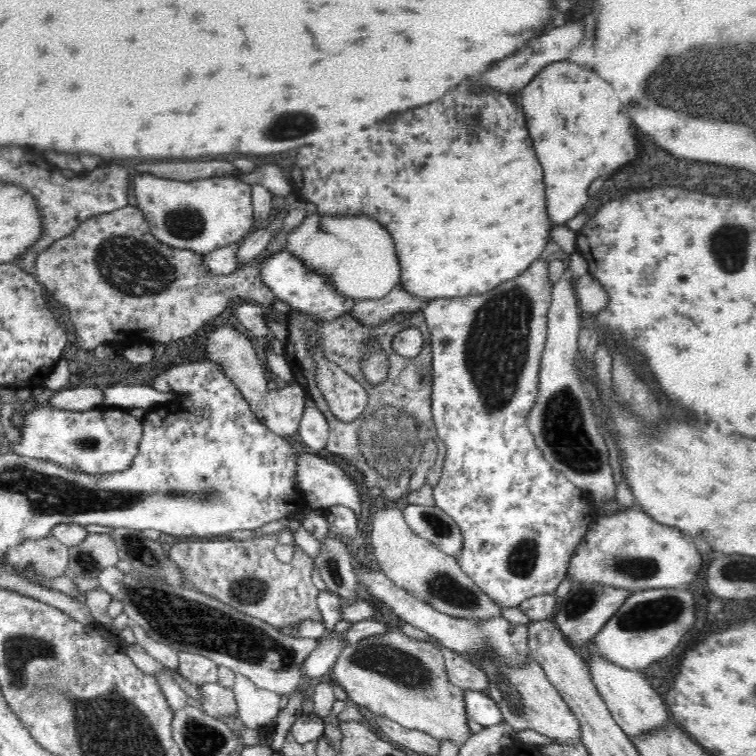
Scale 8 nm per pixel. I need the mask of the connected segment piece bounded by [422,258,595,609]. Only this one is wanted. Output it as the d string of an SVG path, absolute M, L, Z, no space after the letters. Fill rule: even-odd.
M536 259L522 274L513 279L506 280L491 291L476 296L454 297L432 299L422 307L422 314L425 316L427 327L431 332L429 340L433 352L433 390L431 394L431 412L433 421L437 428L439 439L445 444L446 458L442 464L442 472L438 484L433 488L435 505L441 508L447 515L450 515L458 527L462 529L462 552L456 558L458 566L478 585L480 590L500 605L500 609L518 607L522 602L542 594L554 593L558 584L566 577L566 570L574 550L578 548L580 540L584 538L586 530L593 523L595 513L591 507L584 510L574 506L570 508L570 502L577 500L590 501L585 490L578 488L572 481L569 481L562 473L552 468L540 448L534 444L534 437L530 427L526 425L528 412L536 404L538 398L538 372L540 372L540 360L547 338L547 314L552 300L552 289L550 277L548 277L548 263L545 259Z

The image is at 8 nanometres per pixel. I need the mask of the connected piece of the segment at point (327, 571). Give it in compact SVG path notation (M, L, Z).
M326 535L321 542L321 549L315 558L321 579L325 582L330 593L337 594L347 603L354 603L358 599L358 577L354 573L352 556L346 545L330 535Z

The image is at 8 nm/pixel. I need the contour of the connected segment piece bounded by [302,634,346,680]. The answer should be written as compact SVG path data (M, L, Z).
M337 634L326 636L314 648L312 655L303 663L302 676L305 680L318 678L330 673L340 654L345 650L346 643L337 638Z

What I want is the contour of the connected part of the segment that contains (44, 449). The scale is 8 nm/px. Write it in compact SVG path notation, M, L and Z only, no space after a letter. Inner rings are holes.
M31 405L17 425L21 437L18 443L11 444L14 453L52 461L73 471L100 475L130 468L138 454L143 432L143 421L132 416L130 410L117 406L73 411L52 405Z

